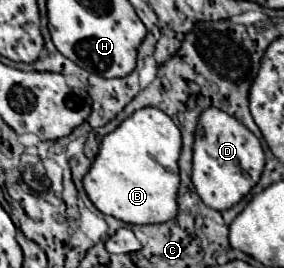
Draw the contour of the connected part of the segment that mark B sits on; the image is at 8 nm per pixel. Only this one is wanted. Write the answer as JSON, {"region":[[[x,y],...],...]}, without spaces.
{"region":[[[136,110],[112,134],[104,136],[100,152],[82,180],[84,190],[102,214],[114,216],[126,224],[168,222],[176,216],[180,148],[180,130],[162,110]]]}

